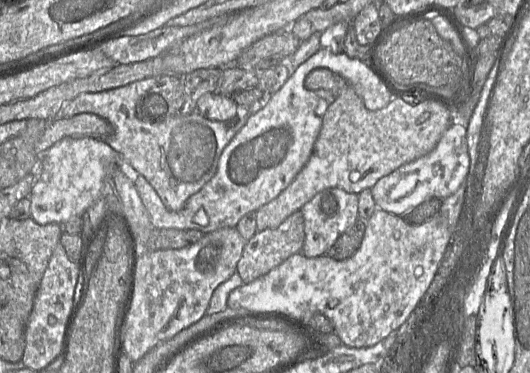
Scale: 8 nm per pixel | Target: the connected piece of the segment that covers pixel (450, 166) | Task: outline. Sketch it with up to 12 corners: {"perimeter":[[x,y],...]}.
{"perimeter":[[467,124],[430,153],[380,178],[377,209],[401,216],[465,184]]}

